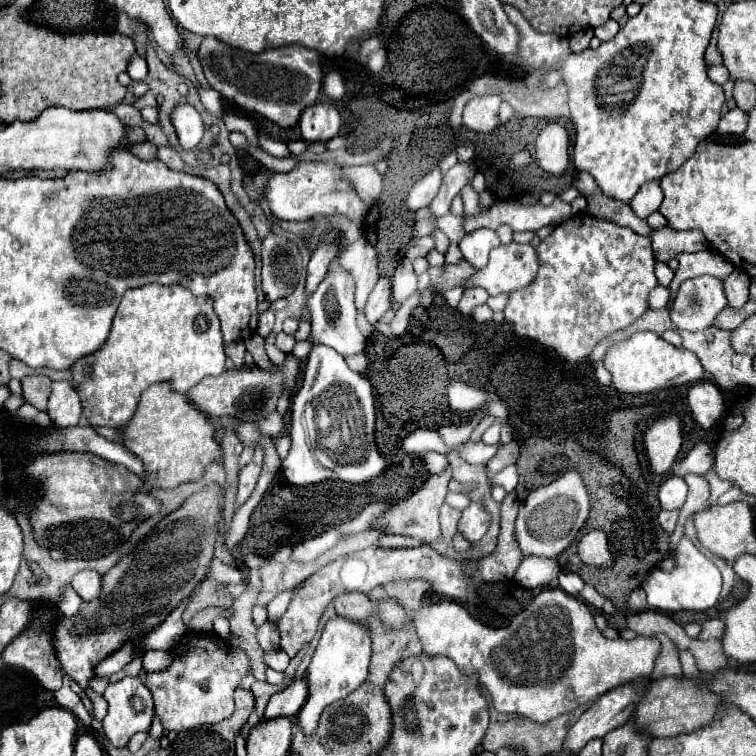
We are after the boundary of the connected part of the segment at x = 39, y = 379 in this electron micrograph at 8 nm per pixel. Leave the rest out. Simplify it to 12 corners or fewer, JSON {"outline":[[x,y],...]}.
{"outline":[[49,377],[21,379],[25,403],[47,409]]}

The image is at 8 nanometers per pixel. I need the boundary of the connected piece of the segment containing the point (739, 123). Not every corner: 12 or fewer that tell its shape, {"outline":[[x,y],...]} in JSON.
{"outline":[[735,107],[721,117],[717,133],[743,135],[747,113]]}

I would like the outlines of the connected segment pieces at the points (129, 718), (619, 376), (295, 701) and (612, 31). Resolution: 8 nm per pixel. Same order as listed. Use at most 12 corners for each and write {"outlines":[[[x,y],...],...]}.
{"outlines":[[[139,677],[109,683],[103,731],[125,747],[149,731],[155,707]],[[649,331],[611,347],[621,393],[701,381],[695,353]],[[307,679],[273,695],[263,719],[293,717],[309,695]],[[609,19],[595,27],[595,37],[609,41],[617,35],[619,23]]]}

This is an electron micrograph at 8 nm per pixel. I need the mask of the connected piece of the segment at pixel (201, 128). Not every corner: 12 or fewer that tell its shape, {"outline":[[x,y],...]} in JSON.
{"outline":[[179,103],[171,123],[185,151],[195,151],[205,135],[199,111]]}

